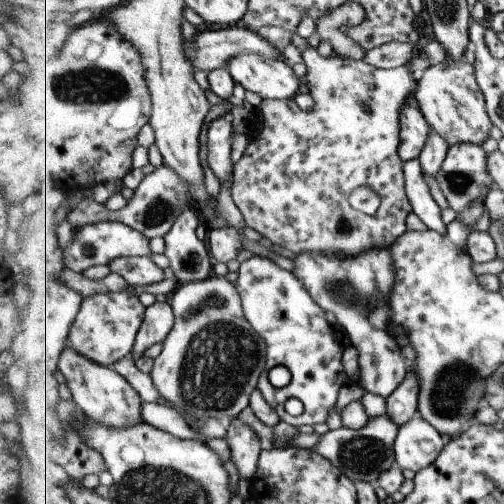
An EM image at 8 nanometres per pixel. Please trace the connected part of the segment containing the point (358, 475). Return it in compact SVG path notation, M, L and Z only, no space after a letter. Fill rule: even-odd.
M386 413L379 418L371 418L369 424L359 430L349 430L345 427L330 430L323 435L314 450L319 452L323 458L331 460L335 468L346 472L355 483L371 482L377 485L381 474L396 465L394 444L400 428L401 426L397 426L391 420L391 416Z

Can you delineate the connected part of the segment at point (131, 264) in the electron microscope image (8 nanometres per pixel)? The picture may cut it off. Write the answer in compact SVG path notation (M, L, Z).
M150 256L119 257L111 262L111 272L123 276L134 288L161 282L165 278L165 271Z

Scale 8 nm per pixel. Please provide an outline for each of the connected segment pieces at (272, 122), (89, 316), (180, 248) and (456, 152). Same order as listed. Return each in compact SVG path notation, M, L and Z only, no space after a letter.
M307 47L300 53L302 61L307 66L307 74L299 78L302 90L306 91L314 101L311 111L307 108L299 108L299 100L294 99L263 99L257 116L256 133L248 137L248 146L244 155L234 166L234 180L232 183L232 198L234 204L241 212L244 222L256 230L261 236L268 238L272 244L283 246L296 255L301 252L313 254L333 254L333 256L359 256L371 248L390 248L395 241L407 232L405 218L413 212L411 200L407 196L405 188L405 175L403 175L404 160L399 156L399 146L402 143L402 112L409 104L411 94L418 88L418 81L415 80L413 72L402 66L396 69L378 69L364 60L355 60L351 57L333 55L329 58L321 56L317 48Z
M131 290L95 294L95 296L84 298L71 327L67 345L83 352L85 358L91 358L98 365L112 367L115 362L131 354L136 336L141 330L145 312L146 307L141 304L139 296L133 294Z
M188 203L179 211L177 220L171 232L164 236L165 250L164 253L169 258L171 267L170 270L174 272L175 280L178 285L190 282L197 282L207 279L212 275L211 255L210 250L203 244L195 230L199 224L203 224L203 220L199 220L200 211L197 208L192 208Z
M456 144L449 147L447 158L436 180L450 208L457 214L467 210L469 204L472 204L477 198L485 198L488 195L487 190L490 191L496 187L488 168L489 155L485 153L481 145L477 144Z

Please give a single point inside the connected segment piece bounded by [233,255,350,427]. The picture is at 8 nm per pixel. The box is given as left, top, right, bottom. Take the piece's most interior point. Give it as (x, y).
(280, 307)

